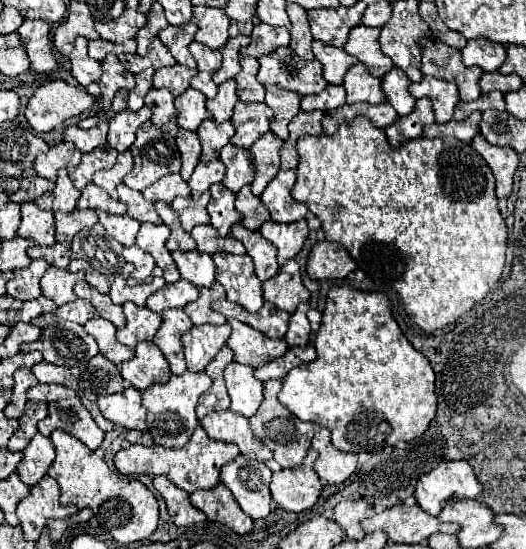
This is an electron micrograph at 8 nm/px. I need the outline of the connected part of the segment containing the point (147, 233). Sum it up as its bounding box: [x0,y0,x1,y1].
[137,222,179,284]

